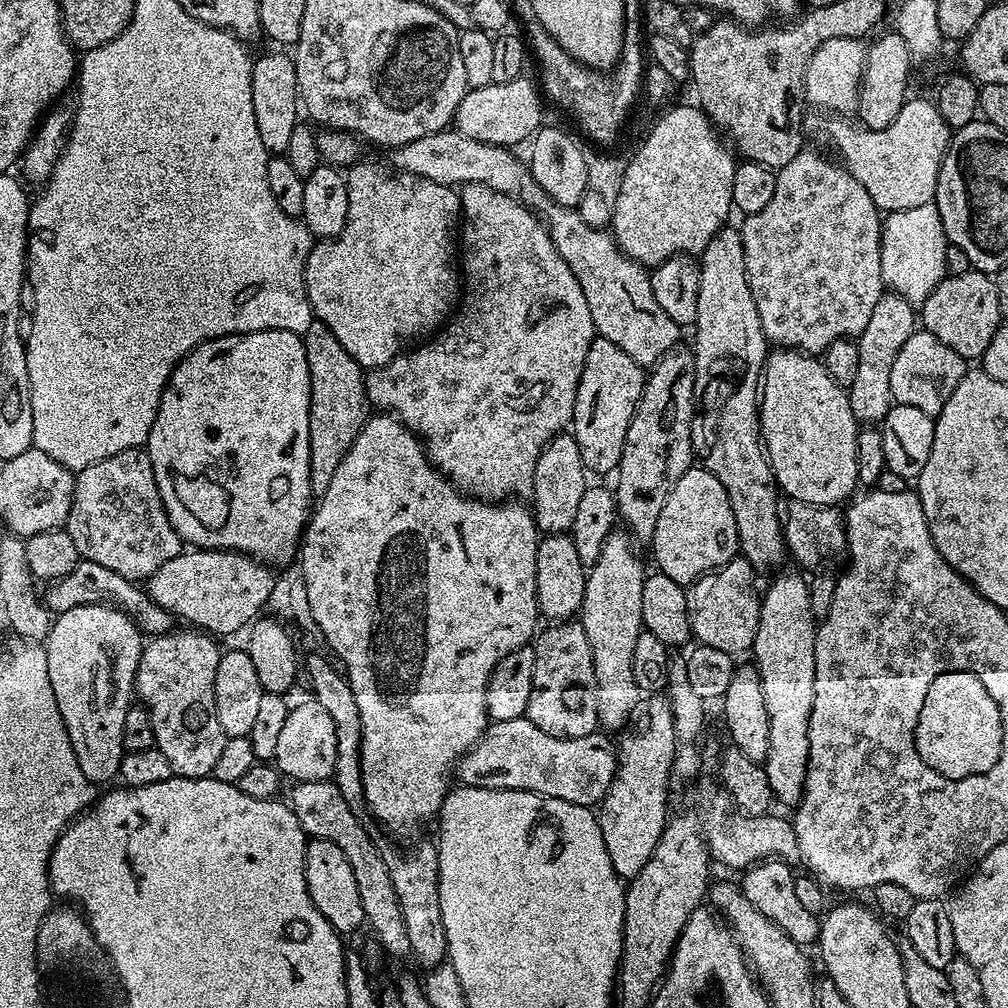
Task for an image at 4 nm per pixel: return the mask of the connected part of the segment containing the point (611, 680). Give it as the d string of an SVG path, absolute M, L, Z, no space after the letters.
M613 530L608 535L607 542L602 546L602 554L598 554L598 562L594 562L590 566L590 571L587 573L584 581L584 607L580 609L578 613L579 623L584 625L584 633L586 638L590 642L590 654L594 658L594 674L596 675L596 693L598 694L598 718L600 719L599 727L604 730L612 730L608 728L620 728L623 729L628 719L632 716L632 711L636 708L636 703L642 699L642 693L638 685L634 682L634 670L632 669L632 655L634 654L634 642L638 642L640 633L643 629L644 623L642 622L642 586L644 585L644 577L646 575L646 569L640 565L640 560L636 557L634 549L628 545L630 536L627 531Z

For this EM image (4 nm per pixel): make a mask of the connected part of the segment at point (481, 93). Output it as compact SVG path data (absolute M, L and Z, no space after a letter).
M521 78L505 84L490 83L481 88L469 88L456 111L455 131L483 144L517 146L516 144L522 143L524 139L525 143L536 135L542 124L540 121L542 96L537 85L533 81L532 84L528 78Z

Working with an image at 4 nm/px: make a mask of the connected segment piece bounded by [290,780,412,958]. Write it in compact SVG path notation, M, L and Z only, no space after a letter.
M302 780L291 785L292 800L290 807L298 818L302 830L309 836L326 842L334 842L342 854L346 854L346 862L350 862L350 870L354 870L354 882L358 882L358 895L362 897L362 910L367 927L372 930L375 939L389 957L412 956L410 937L406 934L406 918L402 918L402 906L398 906L398 894L394 892L394 882L390 882L390 870L386 870L386 862L380 853L381 845L372 841L372 836L359 824L357 813L350 810L346 798L338 790L332 780Z

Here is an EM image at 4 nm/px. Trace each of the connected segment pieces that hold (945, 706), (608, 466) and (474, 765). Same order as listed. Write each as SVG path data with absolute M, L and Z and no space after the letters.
M942 672L938 678L934 678L934 682L926 692L925 701L920 704L918 725L915 726L915 748L924 765L930 766L936 773L951 780L986 773L995 762L998 762L998 755L1001 754L1003 715L975 672Z
M597 338L586 350L586 362L582 366L582 378L578 382L578 394L574 402L574 414L570 435L578 442L582 462L589 473L615 473L620 466L622 450L626 442L626 430L636 413L646 379L645 369L626 354L618 350L614 342Z
M527 715L510 722L493 720L484 737L456 764L454 776L469 788L522 790L592 808L603 800L616 777L618 748L608 736L597 730L582 738L558 738L538 730Z

